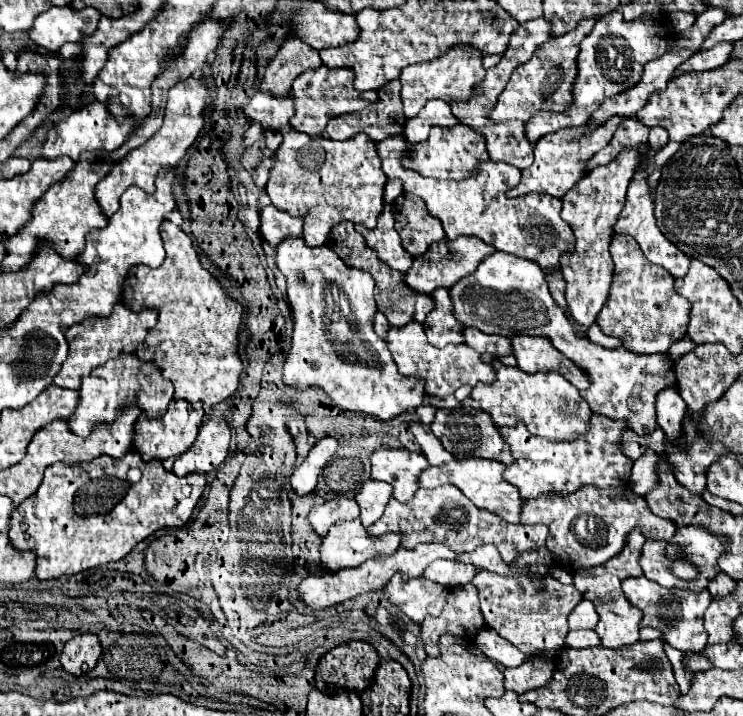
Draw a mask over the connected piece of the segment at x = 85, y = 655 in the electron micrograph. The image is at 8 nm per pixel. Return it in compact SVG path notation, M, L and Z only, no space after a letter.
M84 633L84 635L76 635L74 639L70 639L64 645L64 651L60 655L60 663L62 663L62 669L66 673L82 675L80 667L86 665L88 671L92 671L96 667L100 653L102 653L102 649L100 649L98 637Z

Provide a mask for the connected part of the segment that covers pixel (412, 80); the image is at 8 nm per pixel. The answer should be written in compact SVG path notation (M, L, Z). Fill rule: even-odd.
M456 45L434 61L408 65L400 75L404 115L414 117L428 99L444 99L448 103L466 101L472 97L472 85L478 85L484 79L484 73L486 69L482 67L482 53L472 45Z

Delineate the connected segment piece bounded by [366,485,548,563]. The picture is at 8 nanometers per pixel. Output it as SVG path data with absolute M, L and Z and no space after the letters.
M442 485L436 489L418 489L412 501L406 503L390 499L384 515L366 531L372 537L380 537L386 531L396 531L402 535L400 547L404 549L414 549L418 543L442 543L454 553L468 553L480 545L492 543L500 551L502 561L506 563L512 563L524 551L542 547L548 535L548 529L544 525L512 525L500 521L500 517L478 509L460 489L452 485Z

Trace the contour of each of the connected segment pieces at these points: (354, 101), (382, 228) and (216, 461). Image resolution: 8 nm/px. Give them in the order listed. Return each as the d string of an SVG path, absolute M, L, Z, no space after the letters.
M324 65L320 69L310 69L308 73L296 77L296 81L292 83L292 95L294 95L294 117L290 119L292 129L316 137L326 129L326 123L332 117L360 111L376 101L376 91L360 93L352 87L352 81L354 77L350 69L328 69Z
M385 203L378 225L374 229L364 229L362 225L356 225L356 231L366 239L368 247L378 253L378 257L390 265L396 271L406 273L412 265L410 253L402 247L402 239L394 229L394 219L392 219L392 205Z
M210 419L200 429L192 447L174 461L172 473L176 473L178 477L190 473L206 475L226 459L228 447L230 447L230 429L226 421Z

